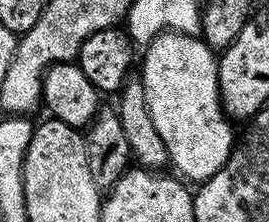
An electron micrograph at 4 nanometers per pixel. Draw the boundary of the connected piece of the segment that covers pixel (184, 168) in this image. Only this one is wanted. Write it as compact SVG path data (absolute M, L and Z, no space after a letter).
M168 31L157 34L145 46L141 65L142 61L145 103L167 148L168 162L172 166L175 164L174 172L188 182L208 181L221 171L237 141L236 134L231 134L232 122L223 112L223 102L219 100L216 50L202 36Z

